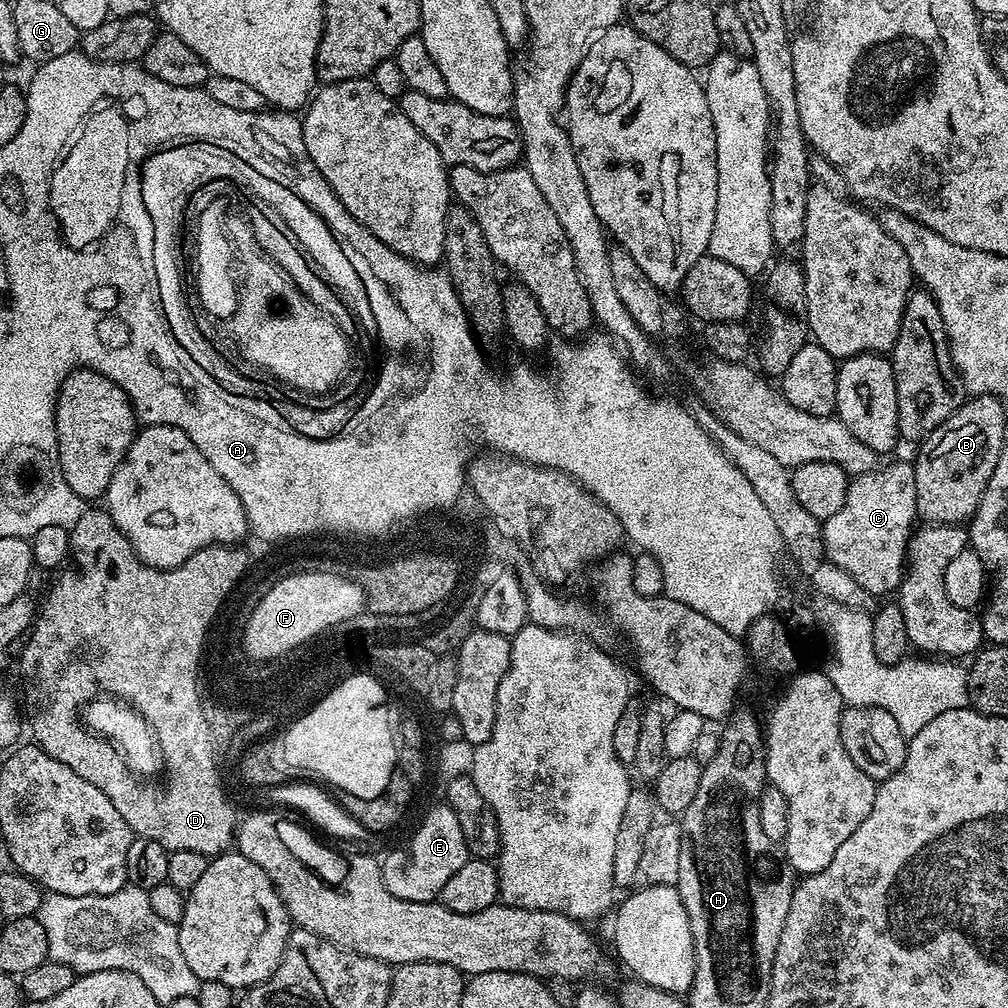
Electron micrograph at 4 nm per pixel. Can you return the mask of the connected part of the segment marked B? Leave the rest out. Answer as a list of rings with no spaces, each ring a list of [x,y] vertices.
[[[972,396],[924,439],[922,448],[925,452],[914,460],[916,515],[924,524],[963,525],[971,521],[1006,443],[1004,420],[1006,413],[998,398]]]

